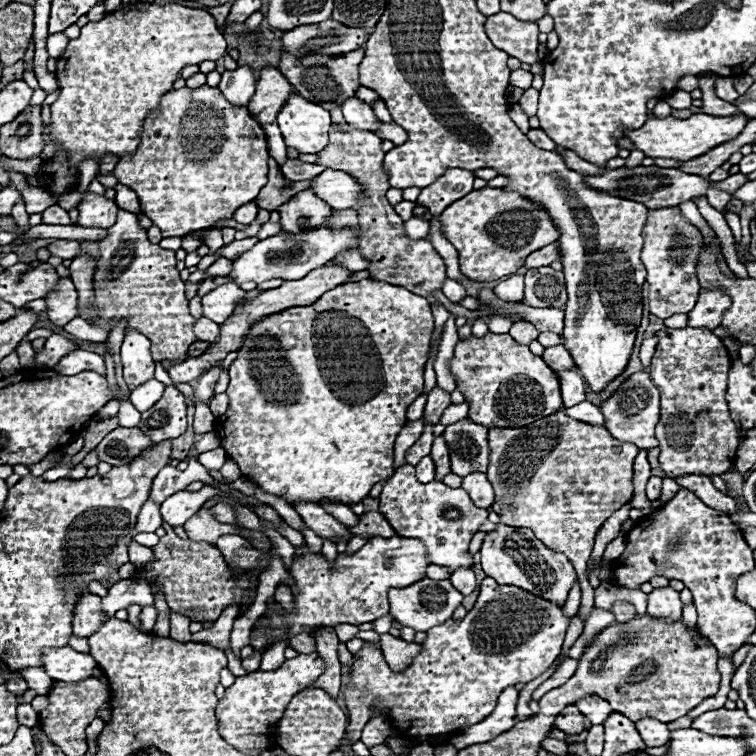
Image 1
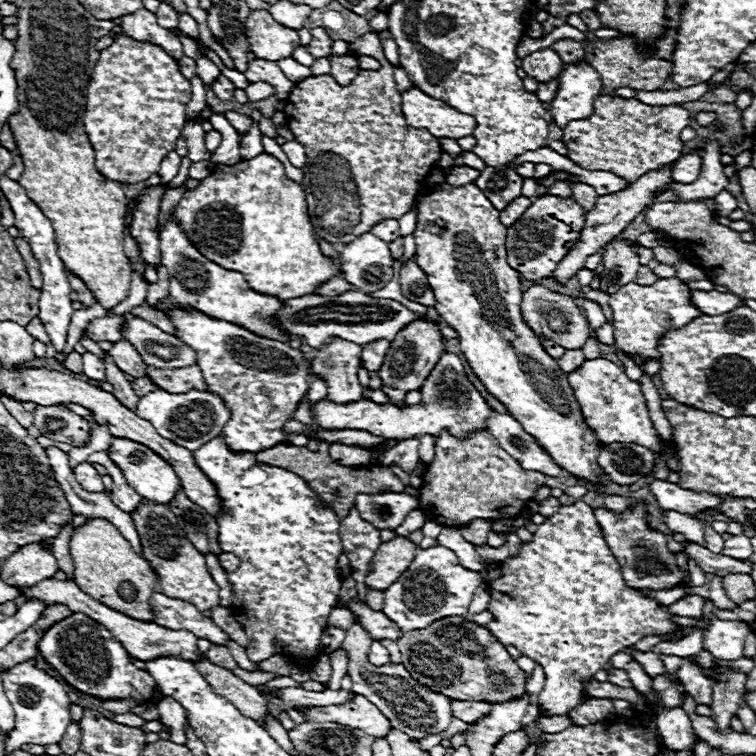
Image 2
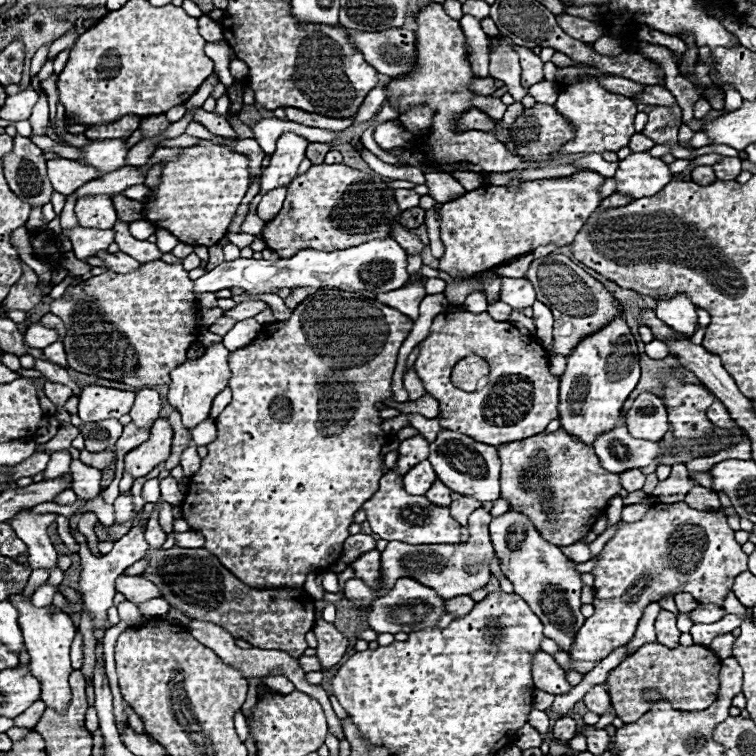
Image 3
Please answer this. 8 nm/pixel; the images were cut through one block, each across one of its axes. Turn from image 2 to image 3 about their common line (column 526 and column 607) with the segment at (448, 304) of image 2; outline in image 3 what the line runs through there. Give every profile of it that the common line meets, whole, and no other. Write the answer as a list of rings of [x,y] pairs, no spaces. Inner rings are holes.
[[[618,316],[596,334],[586,336],[568,356],[566,370],[560,376],[558,418],[562,430],[574,434],[574,438],[592,446],[598,434],[604,434],[606,430],[618,426],[622,406],[630,392],[636,388],[638,378],[640,366],[636,338],[626,326],[626,318]]]

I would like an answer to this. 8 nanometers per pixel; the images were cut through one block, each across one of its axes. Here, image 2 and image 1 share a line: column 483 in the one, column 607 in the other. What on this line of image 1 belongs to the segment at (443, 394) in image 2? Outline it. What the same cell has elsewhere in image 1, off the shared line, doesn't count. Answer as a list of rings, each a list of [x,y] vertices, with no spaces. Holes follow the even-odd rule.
[[[636,372],[632,374],[622,386],[602,402],[600,406],[604,414],[604,422],[608,432],[620,440],[620,442],[632,442],[640,450],[650,450],[658,446],[658,440],[654,436],[654,428],[660,418],[660,396],[658,388],[652,384],[652,378],[648,372]]]

